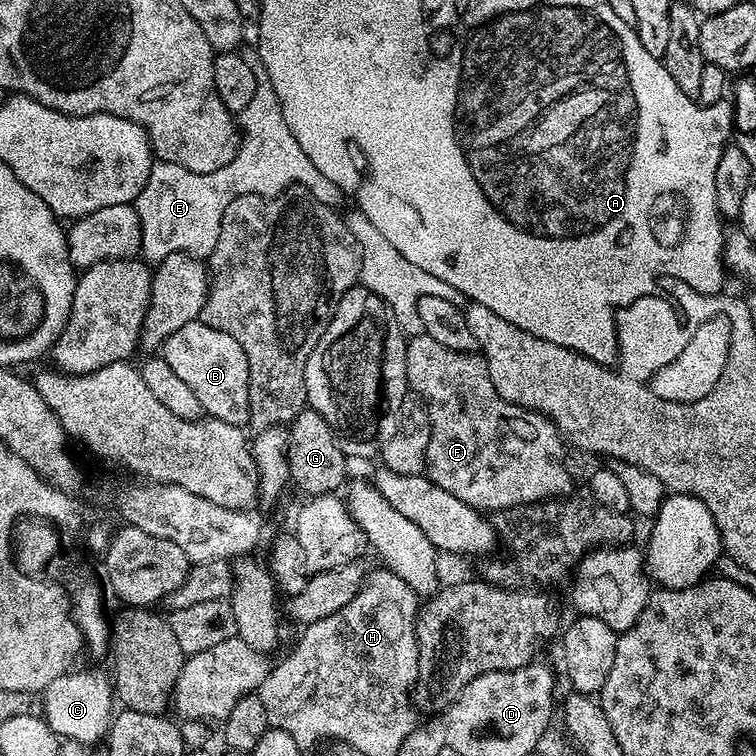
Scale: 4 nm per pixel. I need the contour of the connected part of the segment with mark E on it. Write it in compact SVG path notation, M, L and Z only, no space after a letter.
M259 55L248 56L250 66L254 70L256 89L254 98L246 105L246 110L238 114L238 132L240 147L236 149L234 158L230 163L213 172L191 172L181 164L166 164L163 162L153 163L152 172L134 201L136 213L140 215L141 221L152 220L152 232L156 236L145 235L142 240L142 256L145 261L159 262L165 260L175 252L187 252L189 256L206 258L214 250L214 242L218 242L218 230L222 226L222 214L234 198L242 194L258 194L259 196L277 196L279 192L285 192L287 188L299 186L308 189L318 198L318 202L339 205L342 193L306 154L302 154L302 146L290 134L290 126L286 126L286 118L282 118L282 106L278 102L278 94L274 94L274 86L270 86L270 74L260 64Z

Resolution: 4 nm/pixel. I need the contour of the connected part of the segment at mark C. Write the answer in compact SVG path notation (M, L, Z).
M69 670L64 675L54 678L50 686L45 688L44 711L42 718L64 740L103 741L108 734L108 726L114 715L114 689L112 681L100 672L76 672Z

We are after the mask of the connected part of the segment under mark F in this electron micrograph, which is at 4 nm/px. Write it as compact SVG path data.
M423 334L411 337L405 343L404 349L406 350L406 378L409 389L413 393L417 392L424 399L425 406L428 407L426 419L430 422L430 442L426 446L426 458L424 459L428 479L433 480L438 486L442 486L442 490L454 494L454 498L466 502L484 514L492 514L488 512L504 514L510 508L519 508L521 504L541 504L543 500L559 500L573 491L572 476L568 473L567 466L564 465L566 444L560 433L556 431L555 424L541 412L533 412L526 408L520 408L516 404L510 404L507 400L501 400L498 390L494 390L494 382L490 378L488 363L485 362L483 355L476 352L455 352L442 346L442 342L434 342L434 338Z

